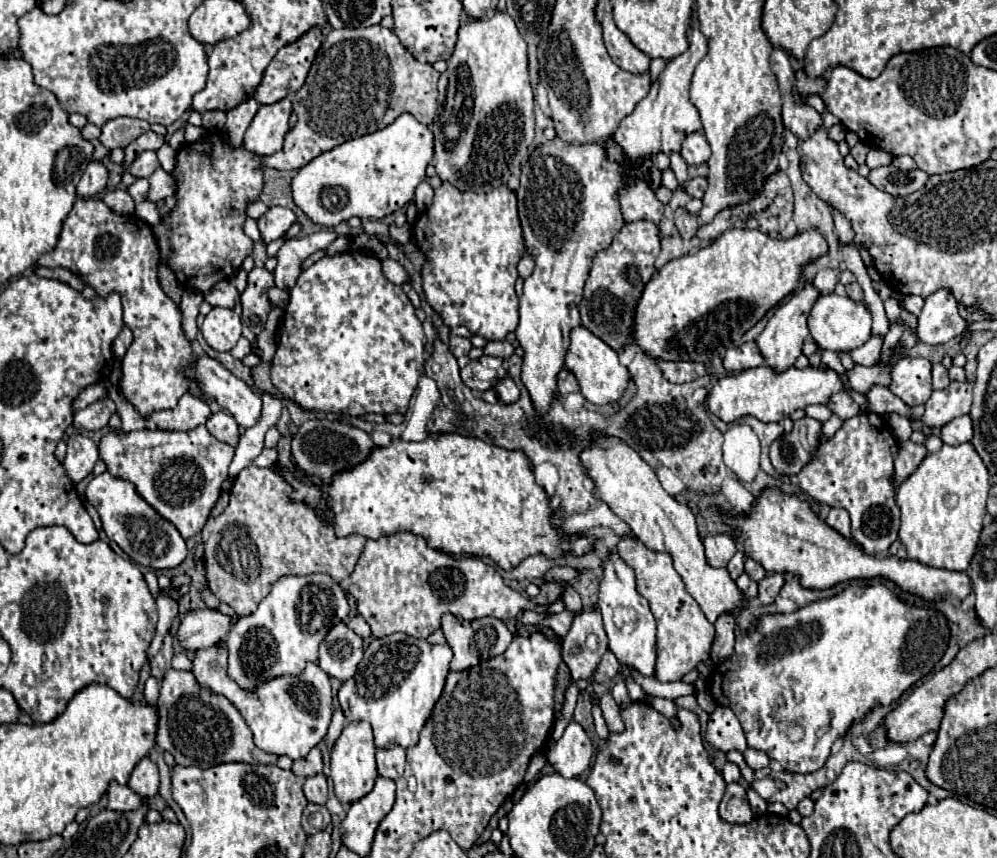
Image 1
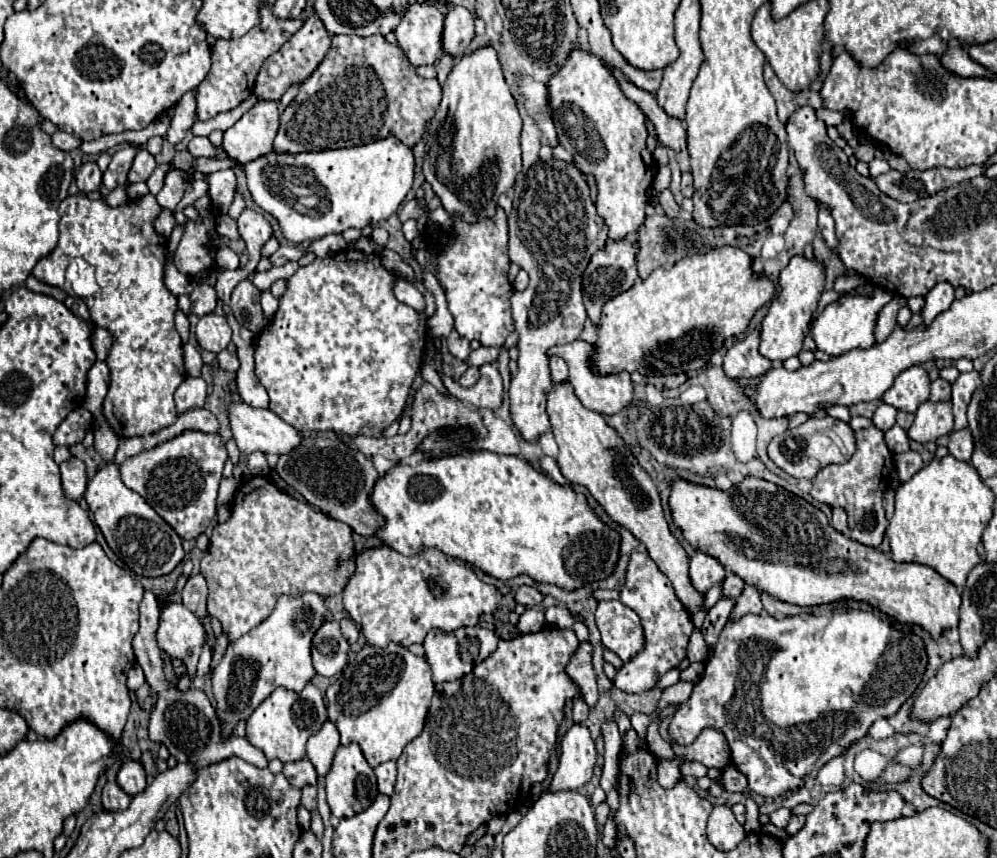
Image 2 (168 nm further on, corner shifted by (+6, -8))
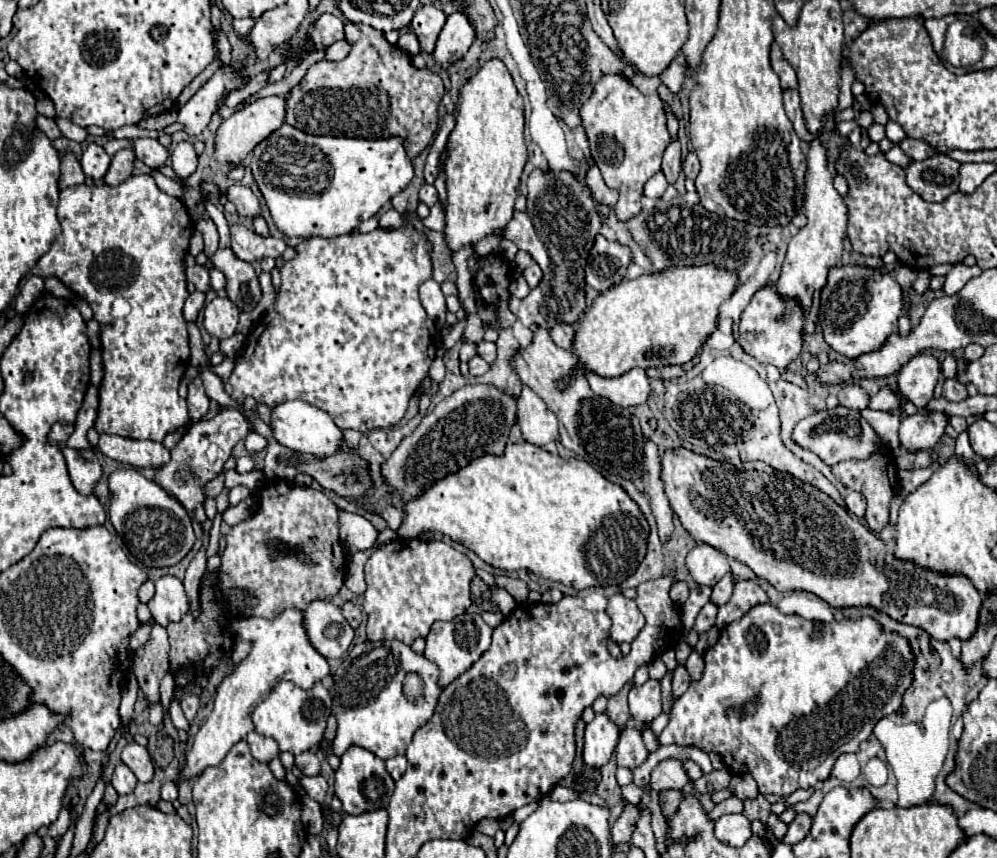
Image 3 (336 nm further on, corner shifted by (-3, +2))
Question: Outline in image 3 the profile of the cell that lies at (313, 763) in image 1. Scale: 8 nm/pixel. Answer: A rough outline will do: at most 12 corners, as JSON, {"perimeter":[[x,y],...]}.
{"perimeter":[[308,750],[296,756],[306,776],[320,774],[320,758]]}

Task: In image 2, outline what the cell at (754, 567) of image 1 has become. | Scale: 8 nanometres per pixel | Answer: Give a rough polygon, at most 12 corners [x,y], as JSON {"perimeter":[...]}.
{"perimeter":[[727,574],[723,596],[741,596],[745,582]]}

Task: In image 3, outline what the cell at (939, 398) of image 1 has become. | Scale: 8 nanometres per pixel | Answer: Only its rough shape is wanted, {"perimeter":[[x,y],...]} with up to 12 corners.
{"perimeter":[[942,412],[904,416],[900,446],[932,450],[948,422]]}

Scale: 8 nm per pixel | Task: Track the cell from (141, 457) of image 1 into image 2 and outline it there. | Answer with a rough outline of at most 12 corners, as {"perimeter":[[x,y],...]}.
{"perimeter":[[219,434],[127,458],[121,480],[183,540],[215,518]]}

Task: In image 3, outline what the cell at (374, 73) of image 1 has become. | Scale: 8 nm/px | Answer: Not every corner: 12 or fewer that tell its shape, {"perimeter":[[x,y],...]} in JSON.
{"perimeter":[[366,24],[286,106],[306,134],[404,140],[438,128],[440,76]]}

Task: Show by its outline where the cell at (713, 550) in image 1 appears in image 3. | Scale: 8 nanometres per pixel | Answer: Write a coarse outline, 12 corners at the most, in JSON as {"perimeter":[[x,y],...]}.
{"perimeter":[[708,544],[686,556],[700,586],[714,586],[730,570],[728,556]]}

